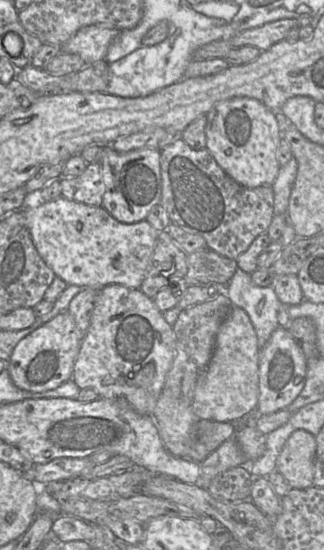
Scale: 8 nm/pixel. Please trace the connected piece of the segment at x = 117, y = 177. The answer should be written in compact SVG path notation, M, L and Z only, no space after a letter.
M112 146L104 147L99 164L105 184L101 206L117 221L126 224L146 219L161 199L160 154L156 149L137 149L118 153Z

